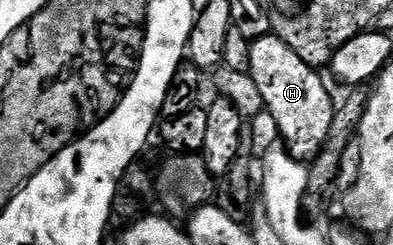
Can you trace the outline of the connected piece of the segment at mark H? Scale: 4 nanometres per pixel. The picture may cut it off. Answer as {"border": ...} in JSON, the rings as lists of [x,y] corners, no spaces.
{"border":[[[275,33],[251,40],[248,56],[250,57],[248,71],[252,76],[254,85],[258,85],[258,93],[262,93],[262,101],[267,114],[272,114],[272,119],[276,122],[281,137],[284,138],[282,140],[283,146],[295,159],[301,161],[315,159],[316,154],[320,152],[326,137],[330,133],[330,125],[334,114],[332,95],[328,92],[323,77],[320,76],[323,74],[317,68],[306,65],[306,61],[302,61],[302,57],[298,57],[298,53],[294,49],[290,49],[290,45],[286,45],[286,41],[279,39]]]}

